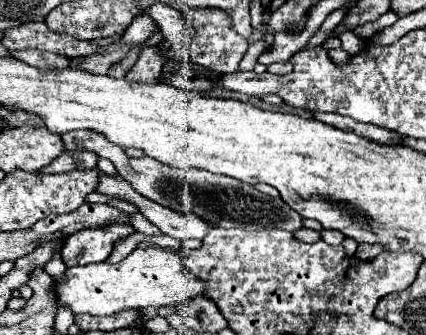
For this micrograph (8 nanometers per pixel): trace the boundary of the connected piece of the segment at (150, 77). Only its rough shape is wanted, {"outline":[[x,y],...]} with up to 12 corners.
{"outline":[[158,46],[142,50],[126,74],[136,84],[158,84],[164,60]]}

